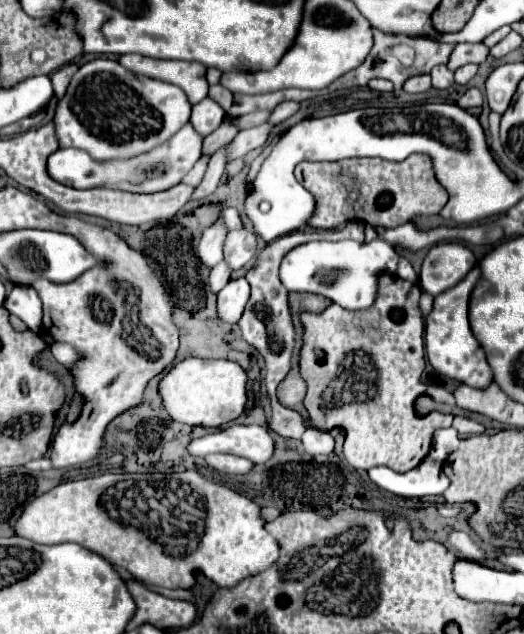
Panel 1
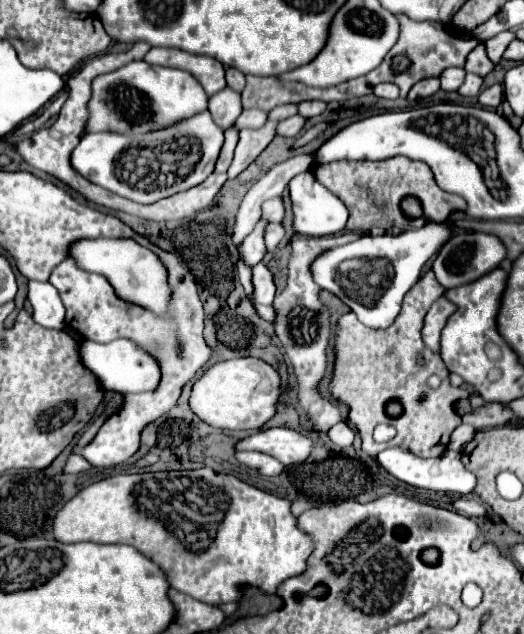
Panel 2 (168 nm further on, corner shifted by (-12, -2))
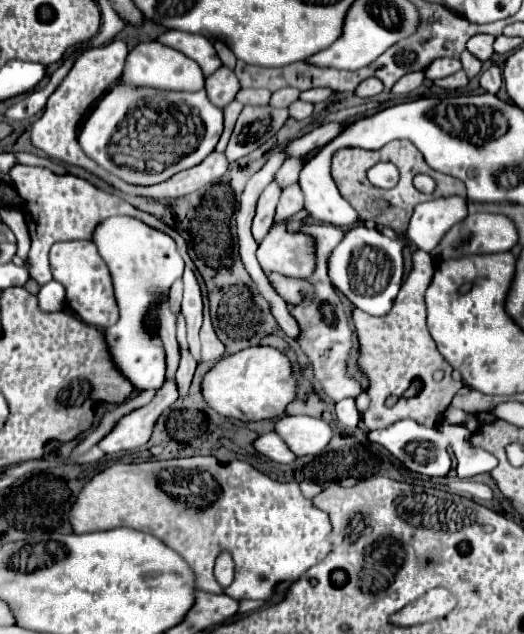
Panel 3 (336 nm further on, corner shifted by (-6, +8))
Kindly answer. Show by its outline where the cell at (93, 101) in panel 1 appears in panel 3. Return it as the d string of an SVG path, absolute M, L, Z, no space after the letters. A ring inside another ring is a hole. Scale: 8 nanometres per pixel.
M158 40L138 44L126 58L124 72L120 76L120 84L136 84L136 86L154 86L160 90L188 90L196 92L204 88L202 68L190 60L186 54L160 44Z

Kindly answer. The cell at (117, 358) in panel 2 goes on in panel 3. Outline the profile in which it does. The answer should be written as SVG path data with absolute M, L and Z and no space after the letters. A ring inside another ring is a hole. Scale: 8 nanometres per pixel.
M114 216L104 220L94 232L94 244L98 246L98 252L112 274L120 308L120 320L106 328L106 342L114 364L134 386L138 386L138 390L158 390L164 384L166 370L164 346L160 336L146 328L144 320L150 306L158 304L160 296L172 286L176 276L182 276L184 262L178 246L168 234L130 216Z

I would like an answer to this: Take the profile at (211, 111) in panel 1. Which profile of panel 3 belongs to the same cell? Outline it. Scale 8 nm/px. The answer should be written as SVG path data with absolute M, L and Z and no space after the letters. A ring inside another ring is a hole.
M220 66L214 74L210 74L206 78L208 98L220 108L230 104L238 90L240 90L240 82L238 82L236 74L234 74L234 70L230 70L226 66Z

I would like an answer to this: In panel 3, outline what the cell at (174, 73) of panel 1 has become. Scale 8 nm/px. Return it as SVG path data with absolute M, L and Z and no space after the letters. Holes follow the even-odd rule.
M168 30L166 34L162 34L158 38L158 42L166 44L166 46L172 46L172 48L184 52L188 58L196 60L200 64L204 76L210 76L212 72L216 72L222 66L212 42L208 38L204 38L202 34Z

